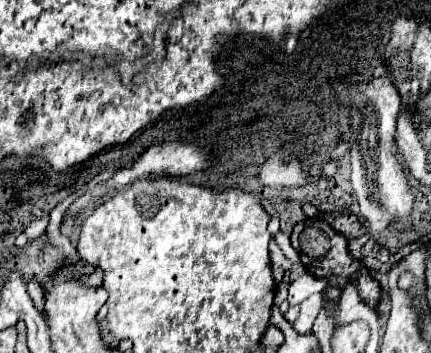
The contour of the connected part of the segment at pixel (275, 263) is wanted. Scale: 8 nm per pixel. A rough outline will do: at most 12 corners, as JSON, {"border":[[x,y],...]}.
{"border":[[274,239],[268,249],[272,268],[291,269]]}

